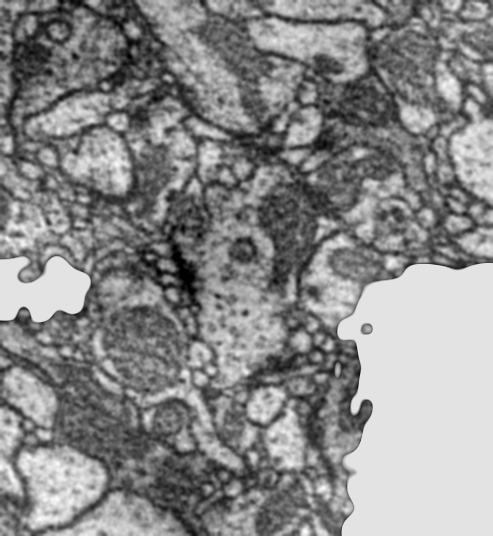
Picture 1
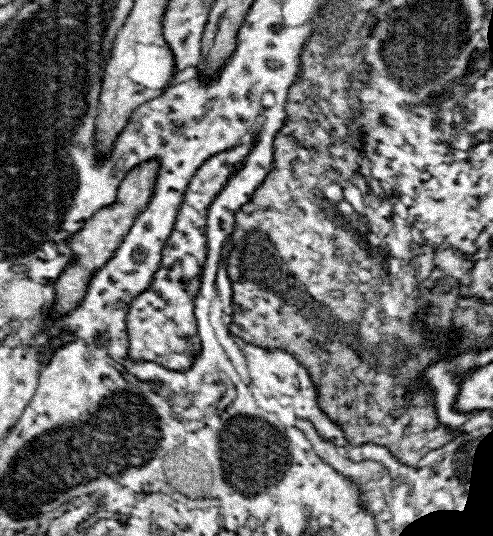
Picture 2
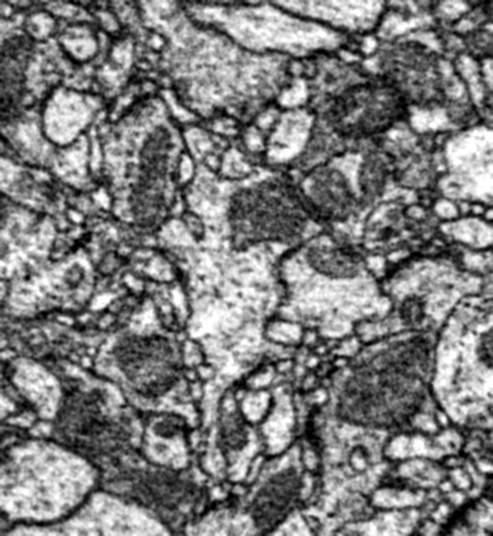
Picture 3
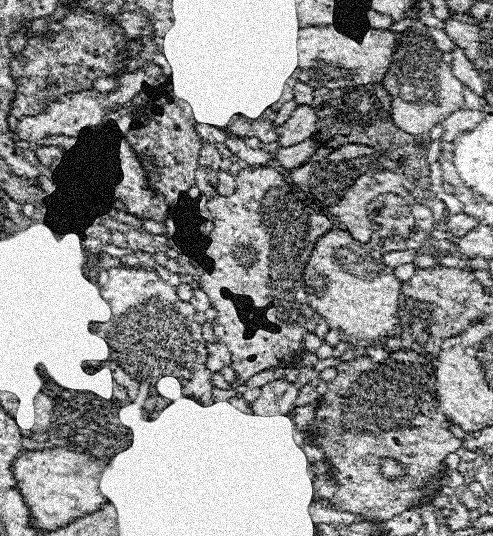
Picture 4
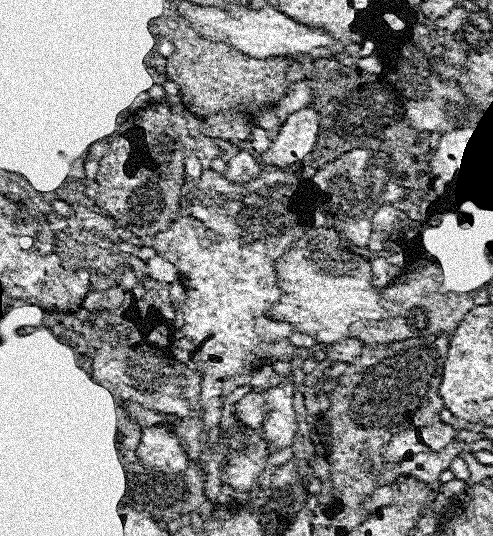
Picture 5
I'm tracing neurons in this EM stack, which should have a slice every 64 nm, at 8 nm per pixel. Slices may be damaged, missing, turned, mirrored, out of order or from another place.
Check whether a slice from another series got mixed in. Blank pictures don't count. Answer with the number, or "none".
2

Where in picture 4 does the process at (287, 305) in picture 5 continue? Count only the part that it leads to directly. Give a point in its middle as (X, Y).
(349, 287)

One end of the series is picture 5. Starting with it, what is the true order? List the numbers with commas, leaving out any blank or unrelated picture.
5, 3, 1, 4

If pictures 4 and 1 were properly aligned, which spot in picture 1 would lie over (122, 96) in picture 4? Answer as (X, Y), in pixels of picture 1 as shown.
(124, 98)

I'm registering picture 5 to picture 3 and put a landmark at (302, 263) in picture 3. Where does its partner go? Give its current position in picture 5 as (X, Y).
(307, 260)

